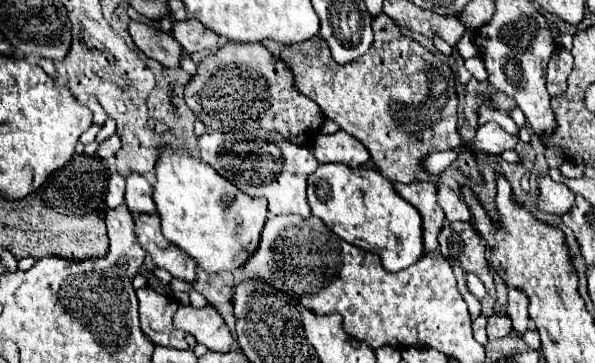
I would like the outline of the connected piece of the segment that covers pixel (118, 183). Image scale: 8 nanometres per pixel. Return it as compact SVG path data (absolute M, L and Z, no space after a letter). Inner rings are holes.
M110 172L108 179L108 196L106 196L108 208L116 208L118 204L124 204L124 178L118 172Z

